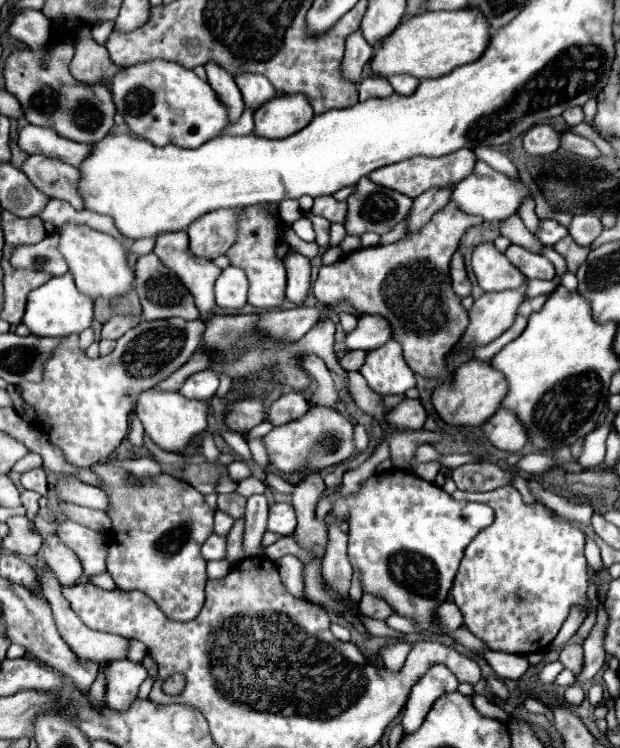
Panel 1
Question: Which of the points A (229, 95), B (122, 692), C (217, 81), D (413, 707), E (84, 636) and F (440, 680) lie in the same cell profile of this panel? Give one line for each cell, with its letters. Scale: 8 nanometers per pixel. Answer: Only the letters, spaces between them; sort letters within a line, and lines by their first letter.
A C
B
D F
E

